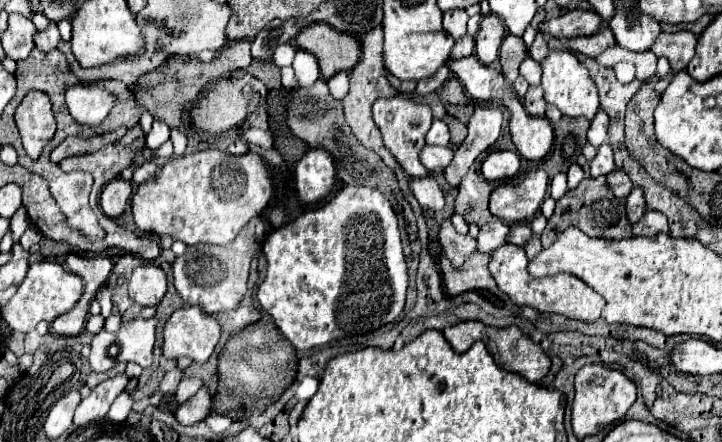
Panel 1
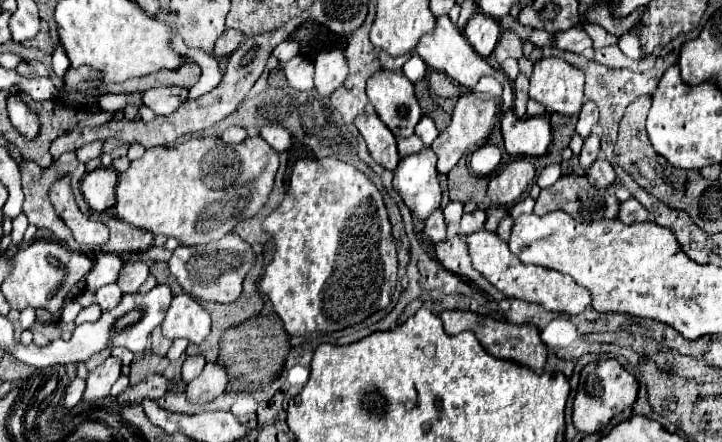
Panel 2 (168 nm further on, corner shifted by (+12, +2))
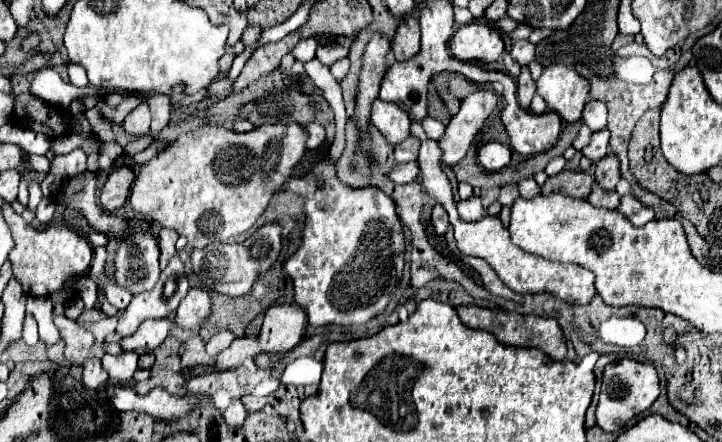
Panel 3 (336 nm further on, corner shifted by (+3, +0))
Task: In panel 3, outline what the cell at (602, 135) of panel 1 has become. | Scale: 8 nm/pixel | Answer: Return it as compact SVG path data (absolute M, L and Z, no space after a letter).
M589 100L583 110L583 122L591 128L591 132L603 130L607 126L607 106L599 100Z

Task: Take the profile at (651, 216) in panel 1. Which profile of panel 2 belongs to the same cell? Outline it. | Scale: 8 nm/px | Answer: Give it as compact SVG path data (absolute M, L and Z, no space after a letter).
M628 198L626 202L620 202L618 218L626 224L634 224L634 222L644 222L644 220L654 220L654 214L644 210L644 206L636 202L634 198Z

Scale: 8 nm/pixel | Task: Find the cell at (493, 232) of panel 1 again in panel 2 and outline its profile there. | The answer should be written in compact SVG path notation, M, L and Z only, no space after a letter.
M474 210L474 212L464 212L462 214L462 222L460 222L460 228L458 228L458 236L466 236L466 234L472 234L476 230L480 230L484 226L484 220L486 220L486 212L484 210Z

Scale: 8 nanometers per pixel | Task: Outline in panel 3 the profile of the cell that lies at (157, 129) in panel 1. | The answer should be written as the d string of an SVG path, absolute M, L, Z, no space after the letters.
M141 102L131 114L127 114L127 118L123 120L123 128L127 134L135 134L135 136L143 136L149 132L149 124L151 124L151 112L149 112L149 104Z

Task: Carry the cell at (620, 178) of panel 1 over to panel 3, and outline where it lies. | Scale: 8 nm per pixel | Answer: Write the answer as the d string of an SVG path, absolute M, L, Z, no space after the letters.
M615 154L605 156L603 160L597 162L597 170L595 170L595 180L603 190L615 190L617 182L621 180L621 172L619 172L619 160Z

